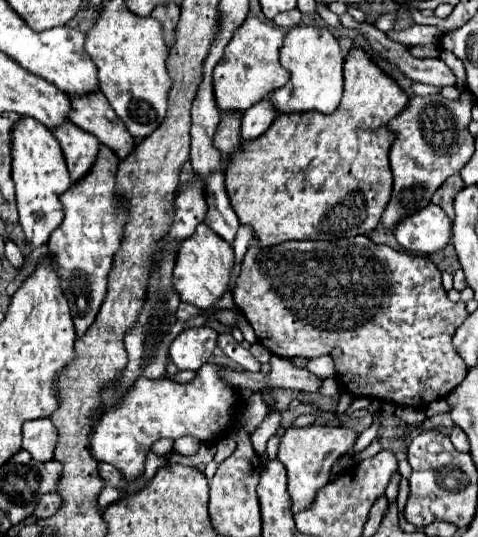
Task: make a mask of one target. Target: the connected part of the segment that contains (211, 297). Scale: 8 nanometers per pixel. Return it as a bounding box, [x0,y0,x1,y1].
[172,223,234,309]

